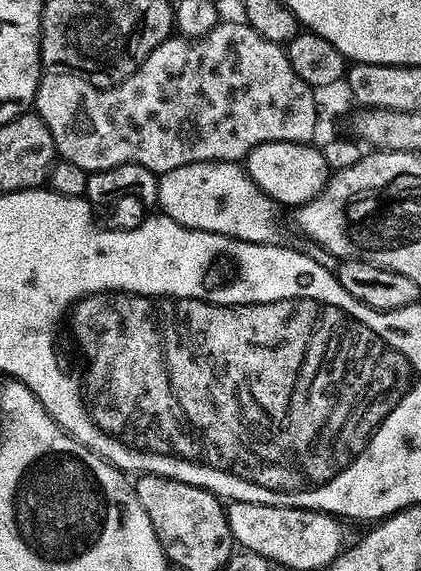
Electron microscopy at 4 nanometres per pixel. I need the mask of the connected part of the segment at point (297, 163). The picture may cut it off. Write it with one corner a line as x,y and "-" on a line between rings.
270,142
258,146
246,157
246,171
252,180
277,205
296,204
303,206
323,195
330,179
330,167
319,147
311,148
311,143
291,144
290,142

